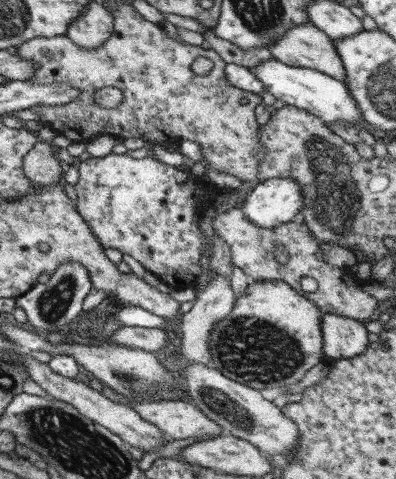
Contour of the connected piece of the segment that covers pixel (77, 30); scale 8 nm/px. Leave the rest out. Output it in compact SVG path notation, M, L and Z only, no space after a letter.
M99 1L87 4L81 17L72 21L65 37L79 48L97 48L112 34L112 15Z

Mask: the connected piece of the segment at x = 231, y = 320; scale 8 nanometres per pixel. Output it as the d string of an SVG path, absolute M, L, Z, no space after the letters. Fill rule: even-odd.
M281 280L253 282L247 286L247 292L243 296L235 298L231 312L219 322L215 322L213 330L209 332L207 348L213 368L219 370L229 380L257 390L294 386L309 368L326 359L321 351L321 344L323 344L321 327L319 327L321 314L313 301L295 292Z

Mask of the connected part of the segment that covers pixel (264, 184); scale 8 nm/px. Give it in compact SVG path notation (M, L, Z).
M272 178L258 183L244 198L241 211L255 226L273 228L293 220L303 206L303 193L297 181Z

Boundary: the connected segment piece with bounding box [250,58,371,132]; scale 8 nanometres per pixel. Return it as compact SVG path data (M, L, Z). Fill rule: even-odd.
M275 58L263 60L261 64L257 62L257 66L250 72L253 72L257 80L262 82L266 92L273 95L275 99L283 101L285 105L305 110L320 118L326 125L331 124L331 122L345 122L345 124L357 124L363 130L371 132L369 123L361 117L356 103L342 81L335 80L323 72L311 70L311 68L297 68L297 66L283 64Z

